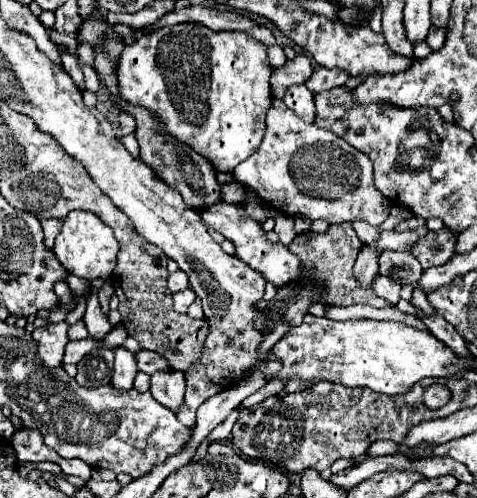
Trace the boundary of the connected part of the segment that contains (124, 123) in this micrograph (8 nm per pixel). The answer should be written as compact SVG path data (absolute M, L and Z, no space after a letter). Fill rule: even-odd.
M119 111L119 127L121 127L121 135L129 135L135 131L135 119L131 113L125 113L125 111Z

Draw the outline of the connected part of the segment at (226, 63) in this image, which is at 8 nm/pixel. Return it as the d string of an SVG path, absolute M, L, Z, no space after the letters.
M181 23L141 35L131 45L125 45L117 59L119 97L153 113L163 125L163 135L189 145L221 173L231 173L259 149L265 135L265 115L273 101L269 91L271 73L273 67L267 61L265 45L239 31L211 31L197 23Z

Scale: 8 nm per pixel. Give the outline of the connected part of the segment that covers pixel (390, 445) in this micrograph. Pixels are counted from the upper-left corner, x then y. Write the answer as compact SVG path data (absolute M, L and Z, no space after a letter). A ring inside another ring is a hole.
M381 440L372 443L368 450L370 454L394 454L397 452L397 444L390 440Z

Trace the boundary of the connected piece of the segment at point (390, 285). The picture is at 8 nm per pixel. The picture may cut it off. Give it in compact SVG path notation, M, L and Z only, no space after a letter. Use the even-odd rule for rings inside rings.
M375 275L373 283L371 283L371 289L375 291L377 297L383 297L383 299L387 299L391 305L397 305L401 285L399 285L399 283L393 283L393 279L389 279L387 275Z

